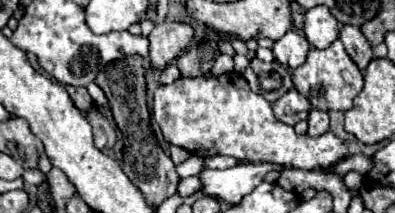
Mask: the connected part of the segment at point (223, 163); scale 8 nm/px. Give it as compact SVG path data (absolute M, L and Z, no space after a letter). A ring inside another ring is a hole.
M216 155L216 157L206 157L204 159L204 167L206 169L228 169L234 167L238 161L234 157L224 157L224 155Z

